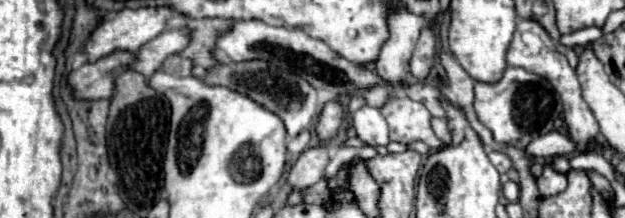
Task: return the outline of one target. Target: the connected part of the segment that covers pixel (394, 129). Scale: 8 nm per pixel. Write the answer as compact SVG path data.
M399 96L389 100L381 108L381 114L387 118L391 140L403 144L409 144L413 140L423 140L430 148L438 149L444 146L443 142L435 136L431 128L433 116L423 104L413 102L407 96Z

